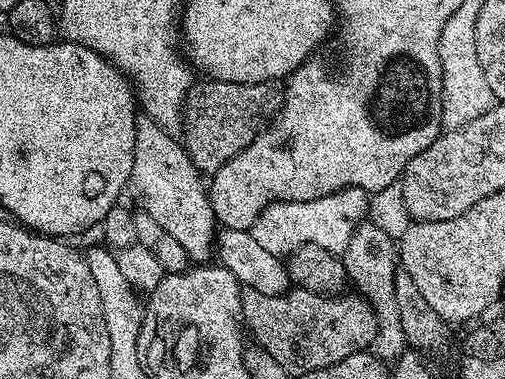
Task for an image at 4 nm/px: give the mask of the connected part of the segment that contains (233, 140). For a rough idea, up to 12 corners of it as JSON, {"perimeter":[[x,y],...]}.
{"perimeter":[[200,81],[182,145],[211,176],[260,135],[269,87]]}

